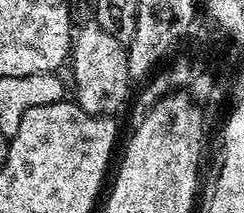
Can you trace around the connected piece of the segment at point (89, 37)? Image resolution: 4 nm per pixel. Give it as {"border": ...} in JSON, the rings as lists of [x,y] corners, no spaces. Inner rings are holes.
{"border":[[[89,22],[76,29],[71,41],[71,65],[73,64],[73,84],[77,87],[75,103],[92,116],[108,117],[109,112],[117,112],[129,100],[129,53],[120,40],[111,38],[95,22]]]}

